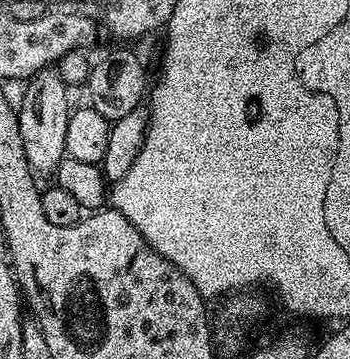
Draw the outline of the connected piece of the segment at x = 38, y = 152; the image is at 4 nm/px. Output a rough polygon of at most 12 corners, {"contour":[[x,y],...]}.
{"contour":[[53,66],[29,77],[16,109],[34,173],[65,157],[70,89]]}

